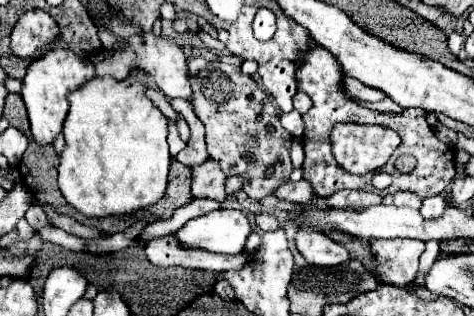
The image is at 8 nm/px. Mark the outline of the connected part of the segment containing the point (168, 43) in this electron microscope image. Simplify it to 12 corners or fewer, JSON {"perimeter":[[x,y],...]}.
{"perimeter":[[107,21],[129,43],[95,65],[97,77],[125,79],[131,67],[155,77],[167,99],[191,103],[187,55],[137,25]]}

